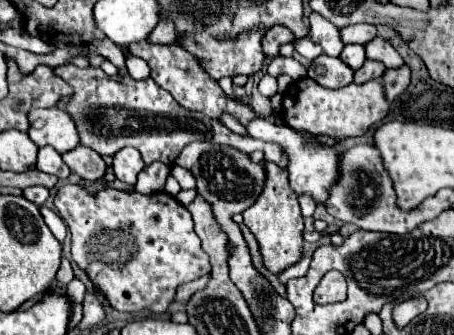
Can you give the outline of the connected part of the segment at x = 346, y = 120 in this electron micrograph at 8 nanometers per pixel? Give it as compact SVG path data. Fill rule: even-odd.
M310 77L298 79L298 83L290 85L282 101L284 119L292 121L290 127L306 129L314 135L328 135L328 137L334 137L336 141L364 135L372 125L382 121L382 117L388 113L388 107L390 105L384 97L384 89L380 81L368 81L364 85L350 83L340 89L326 89Z

